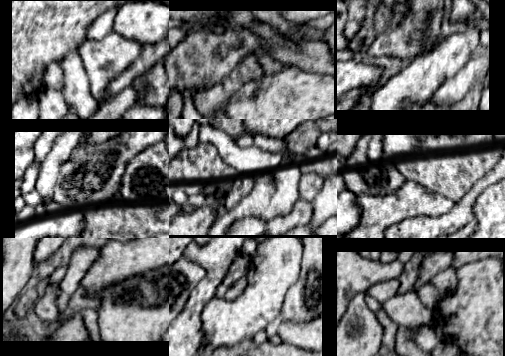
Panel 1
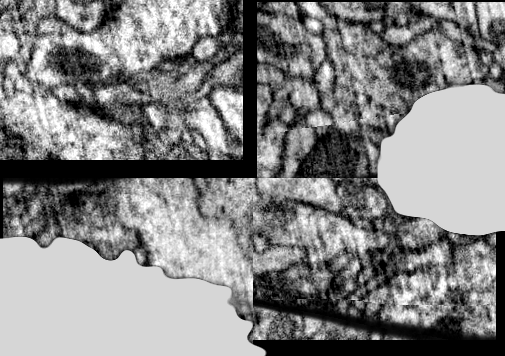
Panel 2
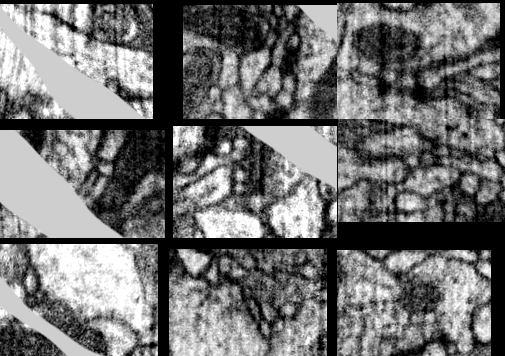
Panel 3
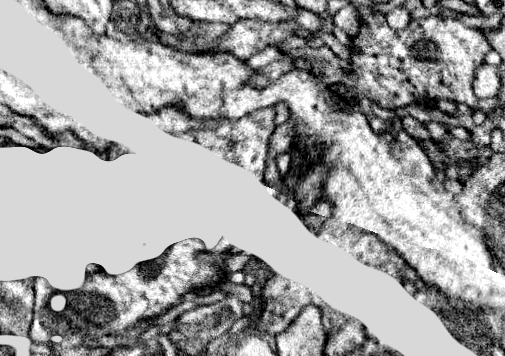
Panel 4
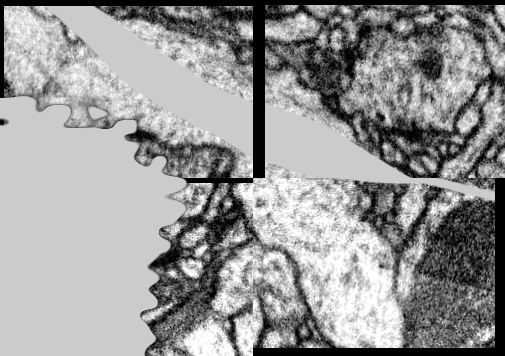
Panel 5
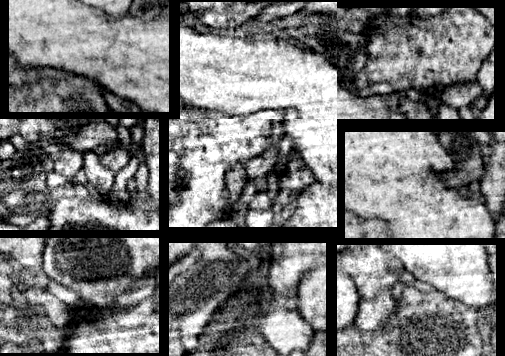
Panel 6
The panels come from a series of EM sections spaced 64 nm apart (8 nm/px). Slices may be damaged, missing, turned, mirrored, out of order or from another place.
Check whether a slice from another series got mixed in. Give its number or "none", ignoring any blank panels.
1

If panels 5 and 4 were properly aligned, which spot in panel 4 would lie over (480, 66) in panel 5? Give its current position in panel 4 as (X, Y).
(475, 45)

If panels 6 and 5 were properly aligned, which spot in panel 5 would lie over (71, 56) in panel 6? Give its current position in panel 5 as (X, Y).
(15, 77)

